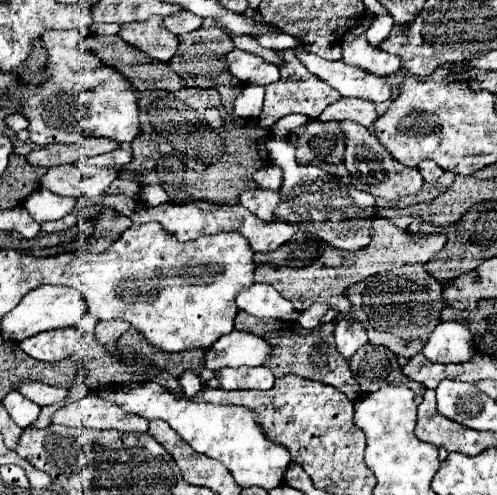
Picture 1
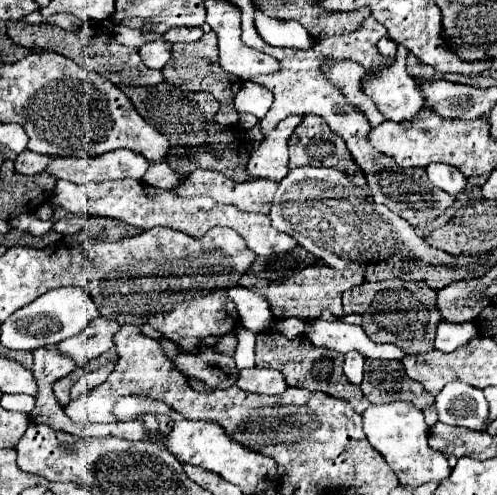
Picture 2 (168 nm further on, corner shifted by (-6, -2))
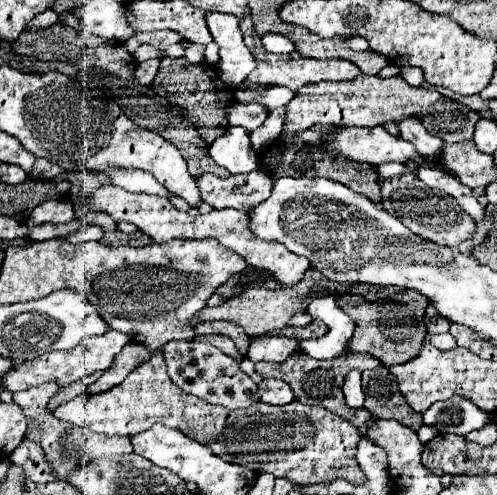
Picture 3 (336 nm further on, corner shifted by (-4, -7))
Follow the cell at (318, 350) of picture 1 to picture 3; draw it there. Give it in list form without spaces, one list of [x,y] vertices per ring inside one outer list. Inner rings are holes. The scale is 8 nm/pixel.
[[[295,352],[291,354],[285,362],[281,364],[271,364],[271,362],[259,362],[255,364],[255,370],[263,376],[263,378],[281,378],[285,380],[291,390],[295,392],[295,398],[301,402],[301,404],[309,404],[309,406],[321,406],[341,418],[345,418],[347,422],[351,422],[353,426],[363,426],[371,414],[363,408],[363,410],[351,410],[347,404],[345,404],[345,398],[343,398],[343,380],[345,380],[345,374],[349,370],[367,370],[367,368],[377,368],[381,362],[369,354],[345,354],[345,356],[337,356],[333,360],[315,360],[303,352]]]

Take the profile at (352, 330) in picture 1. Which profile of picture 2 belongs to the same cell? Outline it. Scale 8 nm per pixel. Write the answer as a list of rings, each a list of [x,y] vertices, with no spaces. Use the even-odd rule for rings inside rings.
[[[349,351],[345,355],[345,375],[347,375],[347,379],[351,379],[351,383],[361,383],[363,363],[365,363],[365,359],[357,351]]]

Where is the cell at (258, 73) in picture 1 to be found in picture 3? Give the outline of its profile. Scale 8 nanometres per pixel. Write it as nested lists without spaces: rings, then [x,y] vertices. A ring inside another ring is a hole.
[[[207,12],[207,26],[213,36],[213,40],[219,46],[221,62],[219,62],[219,78],[231,86],[241,86],[247,76],[255,70],[257,62],[249,48],[243,42],[239,20],[233,14],[219,14],[219,12]]]

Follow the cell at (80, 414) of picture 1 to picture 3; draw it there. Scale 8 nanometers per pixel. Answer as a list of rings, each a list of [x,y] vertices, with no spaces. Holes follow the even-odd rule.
[[[49,382],[49,384],[41,384],[23,392],[13,394],[13,402],[17,406],[21,406],[21,410],[27,416],[27,430],[25,430],[25,438],[33,440],[37,444],[41,444],[43,452],[45,452],[45,460],[49,460],[49,464],[53,464],[53,470],[59,472],[61,478],[71,476],[73,472],[77,472],[77,468],[89,464],[91,460],[99,460],[99,458],[119,458],[119,456],[127,456],[133,452],[131,440],[125,436],[105,436],[105,434],[97,434],[91,432],[87,428],[81,426],[73,426],[67,422],[61,422],[53,416],[53,412],[47,408],[49,398],[59,390],[57,384]]]

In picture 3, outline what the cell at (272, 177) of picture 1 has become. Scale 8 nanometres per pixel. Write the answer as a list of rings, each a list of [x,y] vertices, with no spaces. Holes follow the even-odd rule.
[[[359,74],[347,82],[317,82],[303,86],[297,96],[287,104],[287,120],[283,128],[283,136],[287,138],[293,132],[317,126],[379,126],[385,122],[401,122],[409,116],[415,116],[425,124],[427,132],[439,136],[445,144],[465,142],[473,138],[473,128],[479,122],[481,114],[467,110],[467,106],[445,98],[435,88],[413,88],[401,76],[379,78]]]

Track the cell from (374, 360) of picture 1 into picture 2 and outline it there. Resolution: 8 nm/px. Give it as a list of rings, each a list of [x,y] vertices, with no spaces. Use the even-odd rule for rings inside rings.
[[[371,361],[367,369],[361,391],[371,403],[413,401],[419,409],[433,405],[433,397],[423,391],[423,385],[407,379],[401,361]]]

